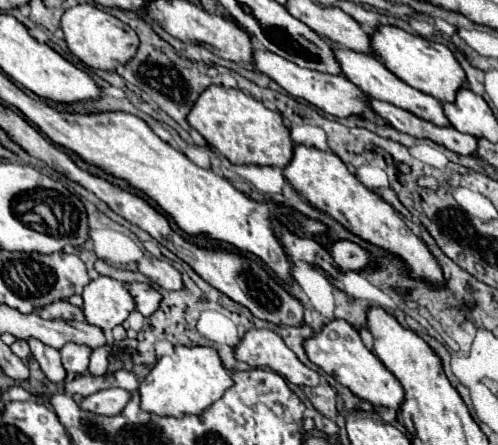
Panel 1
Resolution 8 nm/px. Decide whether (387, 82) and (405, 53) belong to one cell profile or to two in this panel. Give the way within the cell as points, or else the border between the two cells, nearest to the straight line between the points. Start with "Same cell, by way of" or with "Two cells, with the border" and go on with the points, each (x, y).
Two cells, with the border (379, 59), (400, 80), (409, 84), (412, 88), (416, 88), (416, 90), (420, 90), (424, 94), (430, 94), (430, 96), (442, 102)

